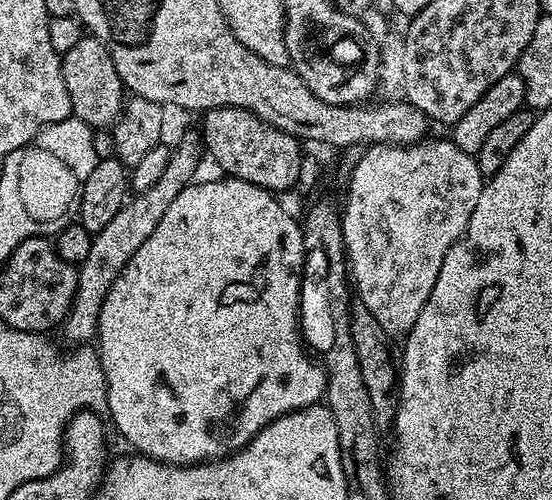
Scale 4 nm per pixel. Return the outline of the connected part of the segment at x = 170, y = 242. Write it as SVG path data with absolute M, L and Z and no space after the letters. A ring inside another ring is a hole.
M220 177L210 183L194 181L184 187L171 201L163 221L155 225L155 233L135 249L135 257L127 261L123 273L115 277L115 285L107 293L101 306L97 335L101 339L99 354L105 374L105 402L107 412L113 418L117 431L130 443L134 452L157 459L160 463L172 463L187 467L195 463L208 463L224 459L246 447L268 423L280 415L311 407L322 402L325 393L324 366L312 363L301 352L303 339L299 334L299 304L301 302L301 280L298 273L305 268L305 233L300 222L297 223L285 212L278 196L265 191L259 185L251 185L242 179Z

